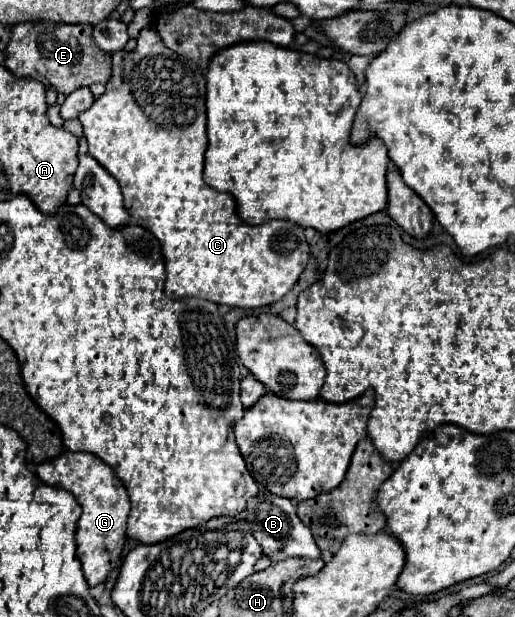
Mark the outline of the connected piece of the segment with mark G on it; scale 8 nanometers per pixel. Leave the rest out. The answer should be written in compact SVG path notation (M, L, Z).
M62 452L60 456L38 464L36 476L48 486L64 488L76 496L78 504L82 506L82 516L76 524L78 558L82 562L86 582L90 586L102 584L110 570L114 570L122 562L120 554L126 542L126 518L130 512L130 500L124 484L116 478L108 464L84 452Z

